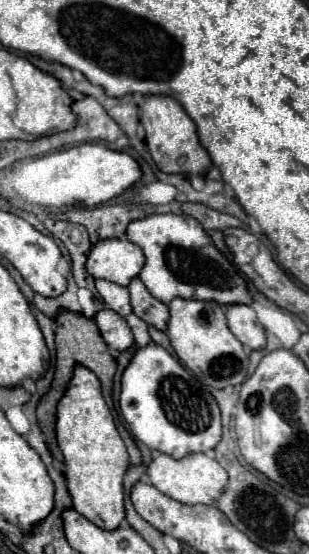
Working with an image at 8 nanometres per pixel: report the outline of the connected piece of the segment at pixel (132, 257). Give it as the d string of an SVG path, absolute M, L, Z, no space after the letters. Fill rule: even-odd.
M126 237L102 239L92 245L86 271L94 279L108 279L118 285L128 285L144 265L144 253L138 245L128 241Z

